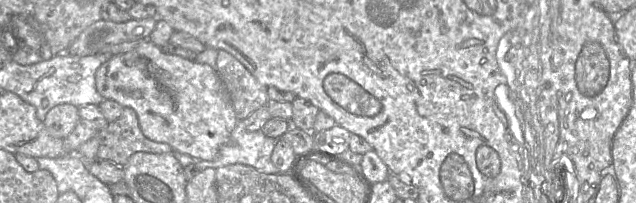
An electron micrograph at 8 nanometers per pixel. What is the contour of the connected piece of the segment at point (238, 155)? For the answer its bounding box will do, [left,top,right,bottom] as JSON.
[194,120,279,174]

